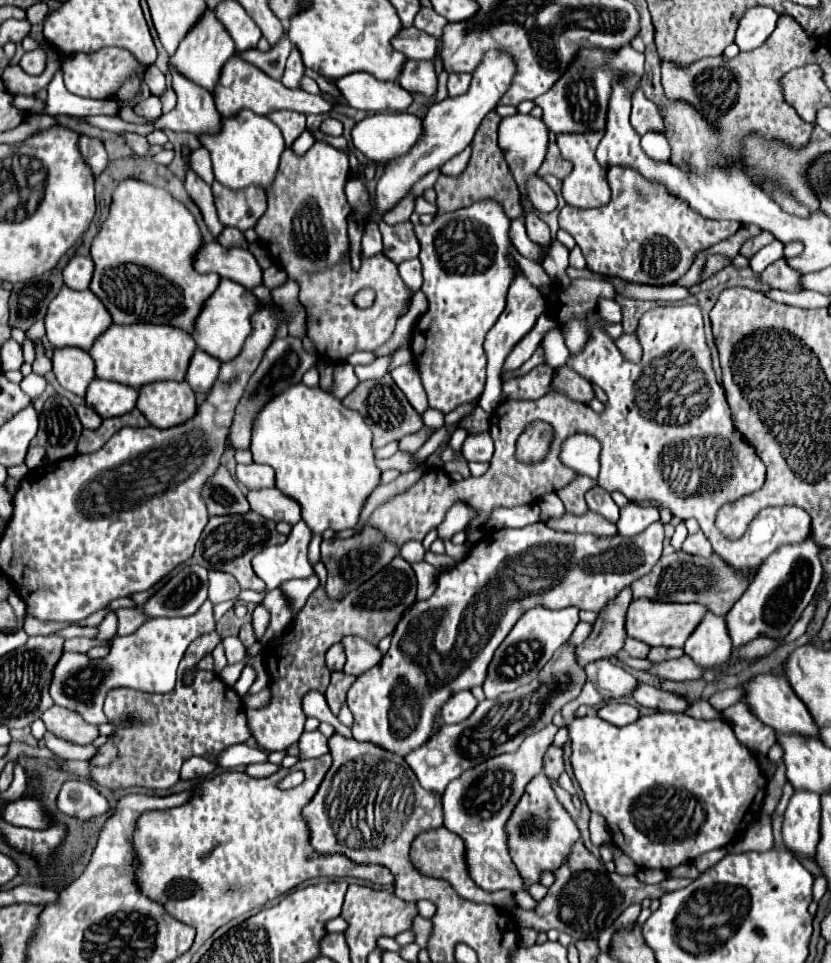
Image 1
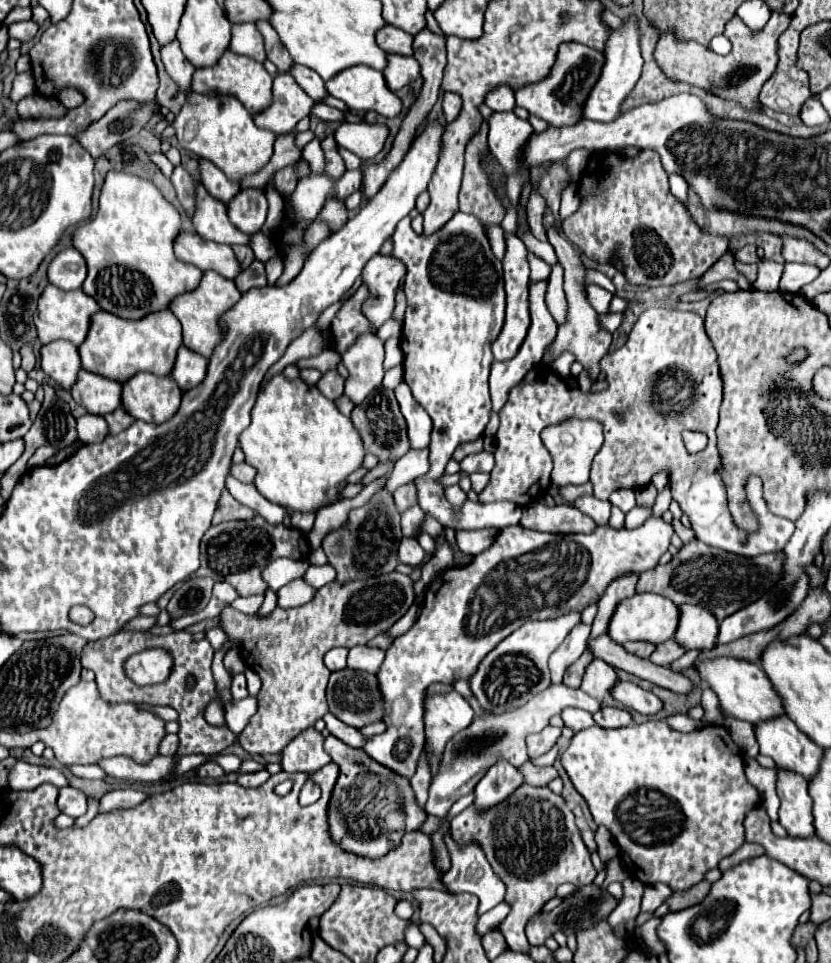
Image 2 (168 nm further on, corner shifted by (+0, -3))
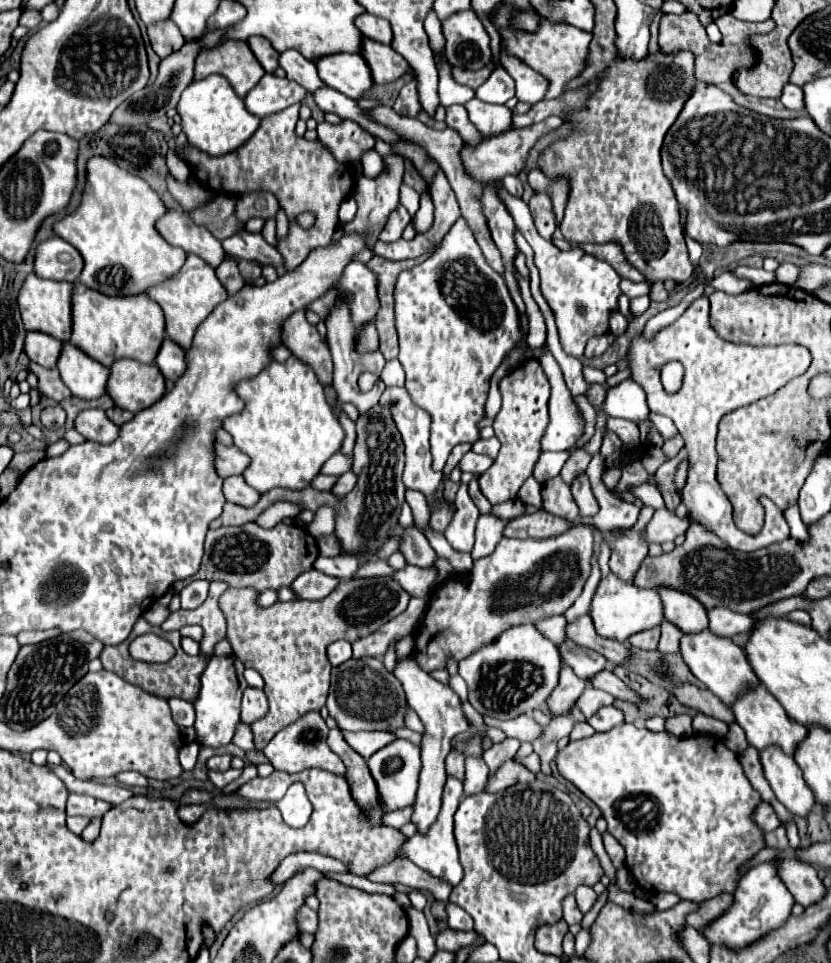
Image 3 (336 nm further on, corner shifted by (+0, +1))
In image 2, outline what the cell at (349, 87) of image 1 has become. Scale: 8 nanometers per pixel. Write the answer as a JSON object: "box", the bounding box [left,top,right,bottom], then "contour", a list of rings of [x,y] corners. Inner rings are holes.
{"box":[326,65,402,117],"contour":[[[356,65],[326,81],[326,91],[342,99],[350,111],[376,111],[384,117],[396,117],[402,111],[402,101],[394,95],[380,71]]]}

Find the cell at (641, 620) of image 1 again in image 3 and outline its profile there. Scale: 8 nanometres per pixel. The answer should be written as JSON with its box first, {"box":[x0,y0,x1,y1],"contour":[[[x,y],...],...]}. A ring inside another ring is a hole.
{"box":[588,573,664,641],"contour":[[[608,573],[608,577],[604,577],[598,583],[588,615],[592,617],[598,635],[610,637],[616,641],[626,641],[630,635],[640,633],[644,629],[652,629],[664,621],[662,603],[656,589],[640,589],[628,581],[614,577],[614,573]]]}

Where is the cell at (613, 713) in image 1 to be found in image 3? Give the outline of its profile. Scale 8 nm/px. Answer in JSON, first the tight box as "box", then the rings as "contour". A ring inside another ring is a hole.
{"box":[588,707,624,731],"contour":[[[602,707],[598,709],[590,719],[588,723],[594,727],[594,731],[610,731],[612,727],[624,723],[624,715],[622,711],[618,711],[616,707]]]}

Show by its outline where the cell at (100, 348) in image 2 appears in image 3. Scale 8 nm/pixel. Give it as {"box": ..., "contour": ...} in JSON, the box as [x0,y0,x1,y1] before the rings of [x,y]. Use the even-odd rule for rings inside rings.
{"box":[70,281,164,367],"contour":[[[74,281],[70,341],[74,341],[76,347],[80,347],[86,355],[100,361],[102,365],[110,367],[116,359],[122,357],[140,363],[154,363],[164,339],[164,331],[164,313],[148,295],[140,293],[138,297],[106,297]]]}

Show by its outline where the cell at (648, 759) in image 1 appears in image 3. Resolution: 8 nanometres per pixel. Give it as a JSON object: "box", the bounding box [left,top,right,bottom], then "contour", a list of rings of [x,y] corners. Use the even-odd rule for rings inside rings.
{"box":[556,723,764,901],"contour":[[[622,723],[616,725],[614,729],[606,731],[606,733],[594,733],[588,739],[580,739],[580,741],[570,741],[562,751],[558,751],[556,755],[556,765],[558,771],[564,779],[568,779],[572,785],[576,785],[588,799],[592,799],[600,809],[602,809],[602,817],[608,821],[608,831],[618,839],[618,843],[624,847],[626,851],[626,867],[632,873],[634,881],[638,883],[638,887],[642,887],[648,893],[660,893],[660,891],[670,891],[676,893],[680,899],[686,901],[708,901],[710,897],[718,897],[722,893],[734,893],[734,889],[738,887],[740,881],[740,867],[750,861],[760,849],[764,849],[764,831],[758,829],[758,825],[754,825],[752,821],[752,813],[754,809],[760,805],[760,793],[748,783],[748,777],[744,775],[744,769],[736,757],[734,751],[730,751],[724,741],[720,741],[714,735],[692,735],[692,737],[684,737],[678,739],[674,735],[668,733],[652,733],[646,727],[638,729],[634,725]]]}

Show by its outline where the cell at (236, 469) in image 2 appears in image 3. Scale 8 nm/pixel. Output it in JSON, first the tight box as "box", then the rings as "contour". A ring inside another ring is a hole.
{"box":[214,443,250,477],"contour":[[[214,443],[214,449],[216,449],[216,457],[214,457],[214,467],[216,467],[216,473],[220,477],[230,477],[230,475],[240,475],[250,459],[238,451],[234,445],[226,447],[222,443]]]}

